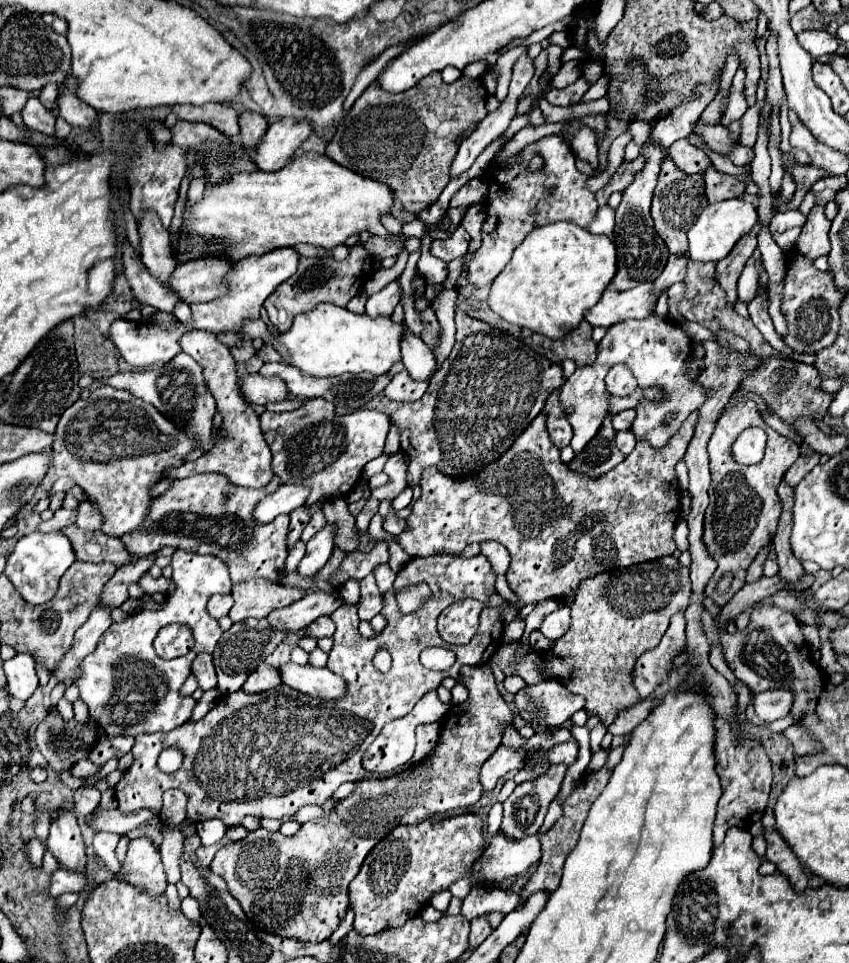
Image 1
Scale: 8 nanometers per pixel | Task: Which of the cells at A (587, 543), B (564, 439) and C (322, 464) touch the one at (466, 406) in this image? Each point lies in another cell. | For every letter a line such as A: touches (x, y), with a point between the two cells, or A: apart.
A: touches (484, 465)
B: touches (548, 397)
C: touches (380, 411)

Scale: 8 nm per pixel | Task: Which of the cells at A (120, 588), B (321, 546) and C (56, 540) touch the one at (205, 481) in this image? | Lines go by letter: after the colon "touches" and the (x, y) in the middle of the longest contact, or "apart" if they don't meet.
A: touches (148, 555)
B: touches (319, 570)
C: apart

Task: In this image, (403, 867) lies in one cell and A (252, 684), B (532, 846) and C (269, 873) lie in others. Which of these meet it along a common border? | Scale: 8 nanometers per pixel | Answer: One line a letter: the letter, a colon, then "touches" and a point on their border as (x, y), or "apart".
A: apart
B: touches (476, 859)
C: touches (377, 844)

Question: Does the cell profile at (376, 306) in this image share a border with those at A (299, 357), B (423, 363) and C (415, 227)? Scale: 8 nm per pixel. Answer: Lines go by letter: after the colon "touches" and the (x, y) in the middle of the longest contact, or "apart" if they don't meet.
A: touches (377, 316)
B: apart
C: apart

